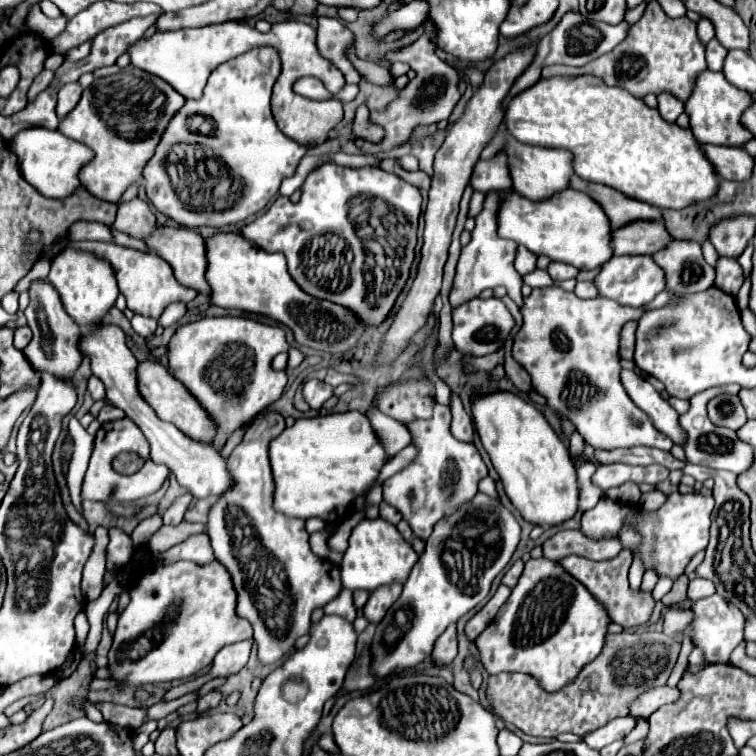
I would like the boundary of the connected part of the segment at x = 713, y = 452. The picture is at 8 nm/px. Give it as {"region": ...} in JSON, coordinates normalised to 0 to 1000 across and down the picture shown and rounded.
{"region":[[[968,508],[968,511],[955,511],[955,513],[939,513],[939,516],[931,516],[926,521],[921,521],[915,529],[913,529],[913,542],[910,548],[902,548],[899,553],[899,563],[902,569],[907,571],[907,582],[905,582],[905,598],[907,598],[907,608],[913,614],[929,614],[929,616],[937,616],[937,619],[947,619],[947,622],[963,622],[963,624],[971,624],[971,627],[979,627],[984,622],[989,622],[989,614],[995,614],[995,593],[984,585],[976,582],[974,571],[971,569],[963,569],[963,566],[955,566],[955,563],[944,563],[934,548],[934,534],[939,526],[955,521],[955,519],[963,519],[966,522],[975,522],[979,511]]]}

